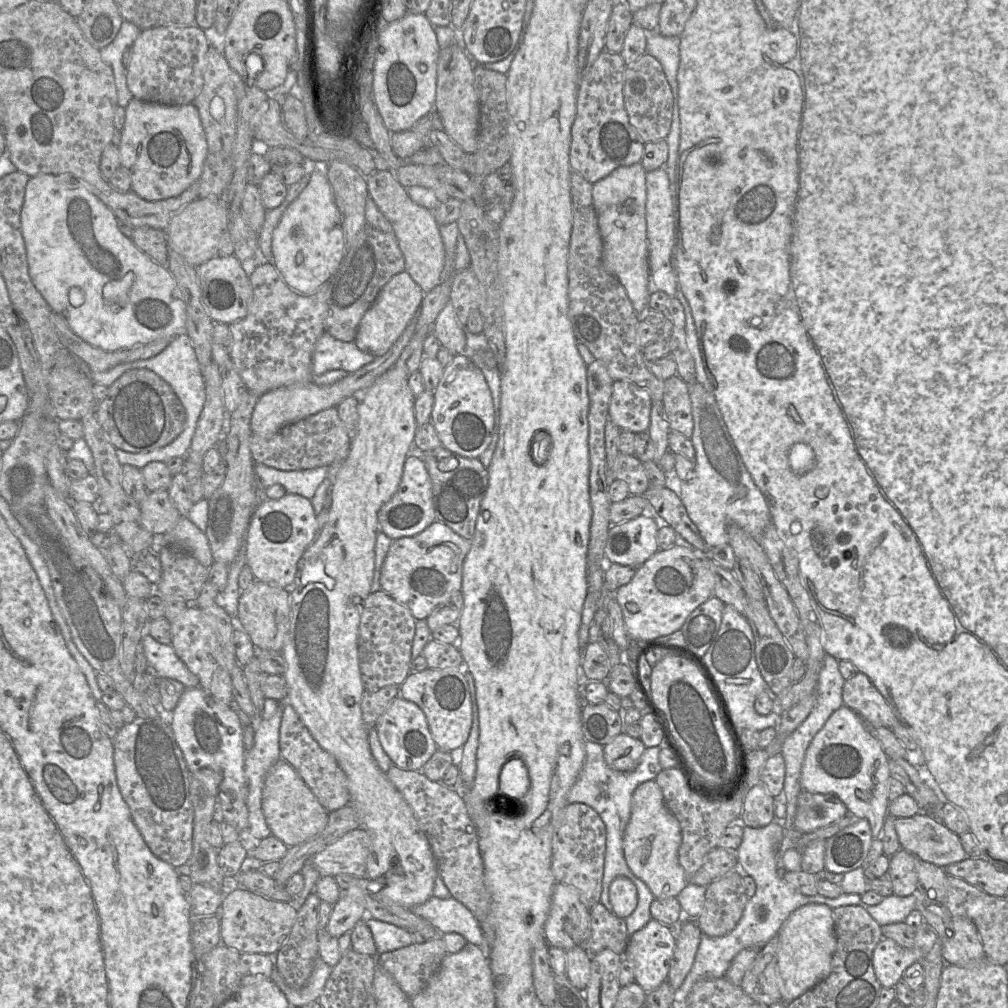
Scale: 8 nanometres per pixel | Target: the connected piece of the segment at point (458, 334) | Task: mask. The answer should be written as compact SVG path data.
M447 303L439 313L433 331L442 347L448 349L454 356L462 354L466 347L466 332L457 321L454 307Z

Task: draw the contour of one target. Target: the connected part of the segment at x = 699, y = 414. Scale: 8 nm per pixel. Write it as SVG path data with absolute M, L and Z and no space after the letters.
M699 382L688 384L692 403L695 468L693 477L681 481L680 498L708 549L729 543L727 528L735 524L760 539L771 516L766 499L747 470L730 434L717 400Z

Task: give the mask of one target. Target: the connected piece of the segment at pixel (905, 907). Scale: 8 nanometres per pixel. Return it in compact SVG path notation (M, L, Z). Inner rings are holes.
M892 894L884 897L878 905L860 905L863 905L880 926L884 926L904 922L910 912L916 909L916 897L914 894L905 897Z

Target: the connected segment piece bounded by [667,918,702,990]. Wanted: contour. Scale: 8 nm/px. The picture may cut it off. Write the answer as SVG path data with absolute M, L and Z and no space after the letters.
M682 918L681 922L682 929L676 941L667 978L667 982L674 990L680 988L690 972L702 935L696 920Z

